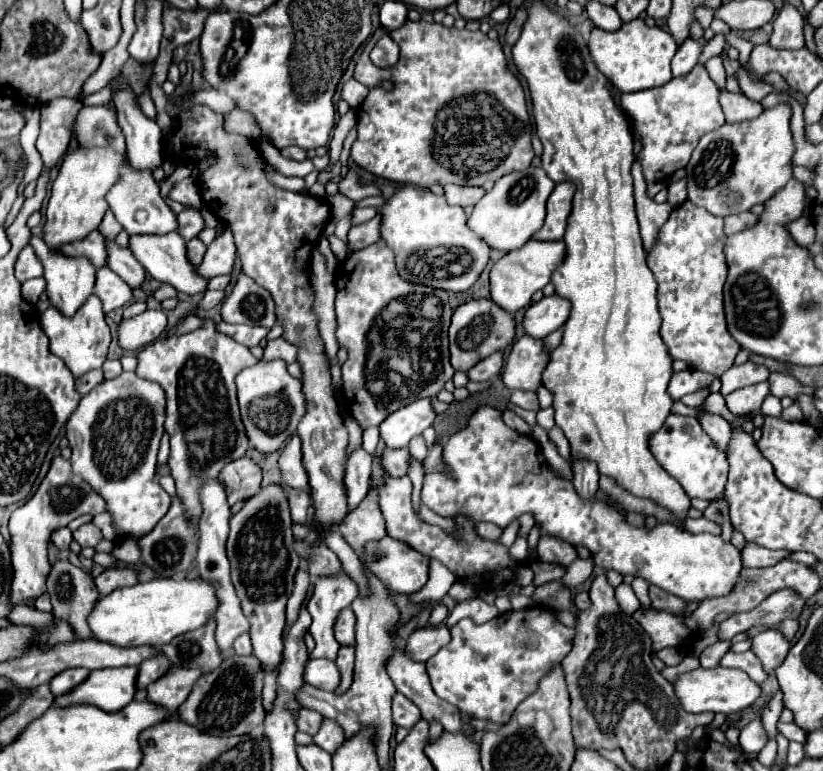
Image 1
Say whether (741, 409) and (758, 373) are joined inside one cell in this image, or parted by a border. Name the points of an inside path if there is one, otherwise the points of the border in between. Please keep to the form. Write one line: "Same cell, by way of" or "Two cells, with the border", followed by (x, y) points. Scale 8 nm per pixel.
Two cells, with the border (725, 396), (728, 396), (730, 395), (730, 393), (733, 393), (734, 391), (737, 391), (738, 389), (744, 387), (749, 387), (758, 383), (768, 382)

